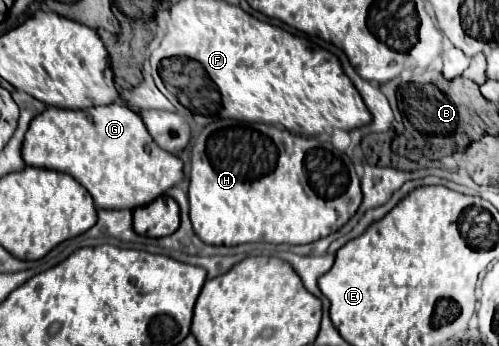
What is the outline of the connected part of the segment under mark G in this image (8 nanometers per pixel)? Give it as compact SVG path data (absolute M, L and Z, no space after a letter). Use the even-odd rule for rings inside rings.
M122 103L94 109L46 107L24 135L22 159L26 165L54 169L82 183L100 209L134 209L148 205L184 177L182 161L160 149L142 119Z

